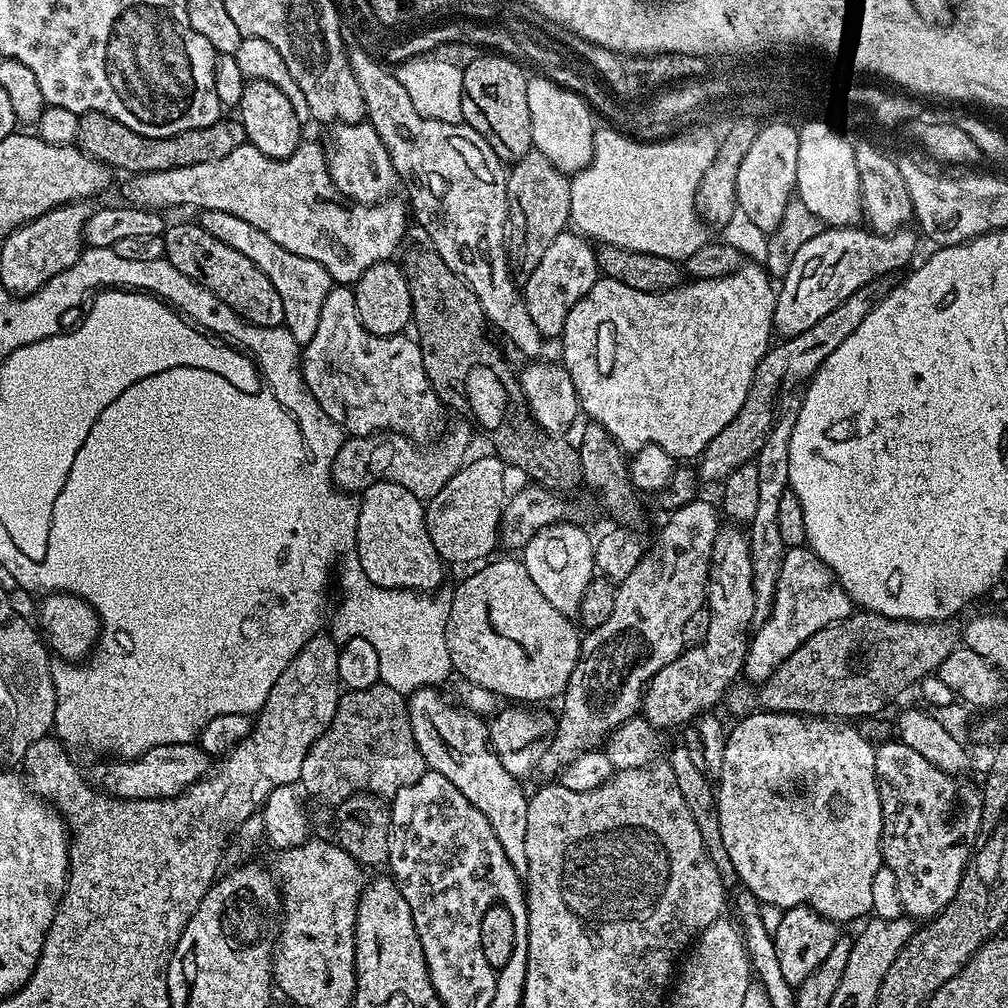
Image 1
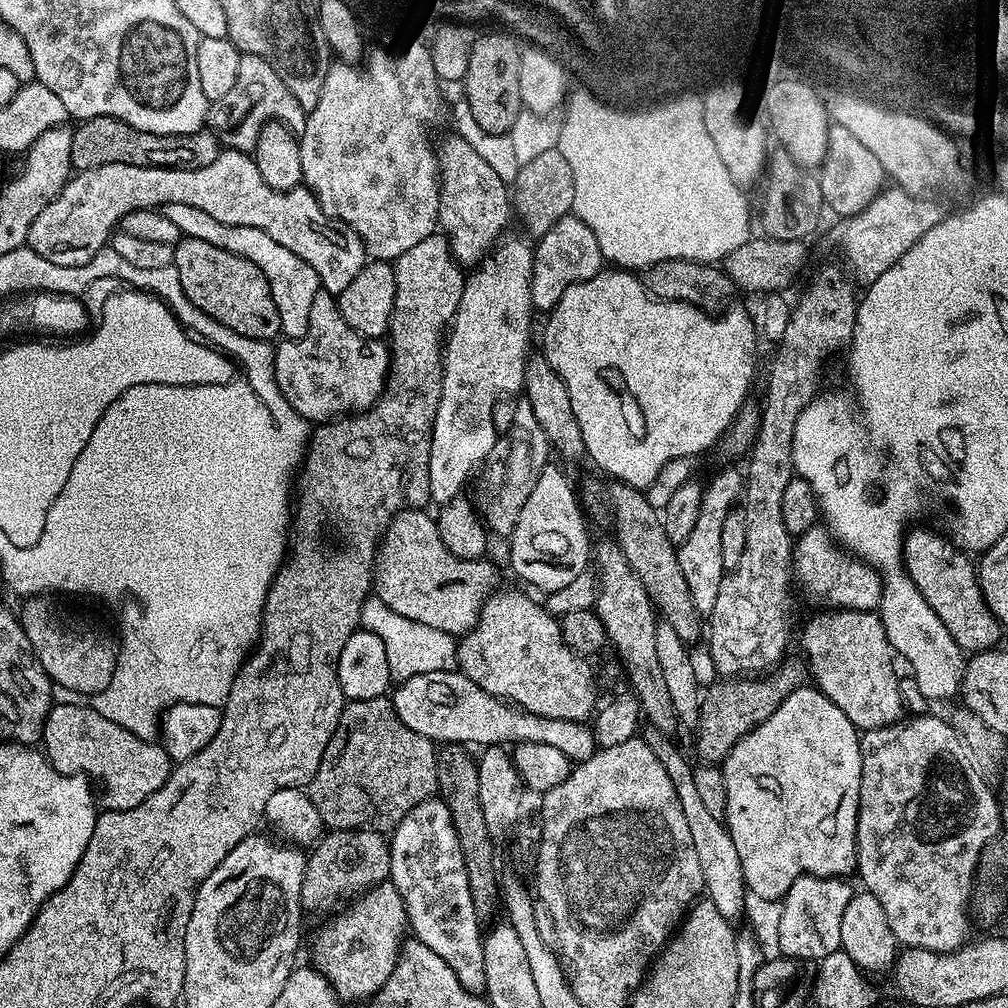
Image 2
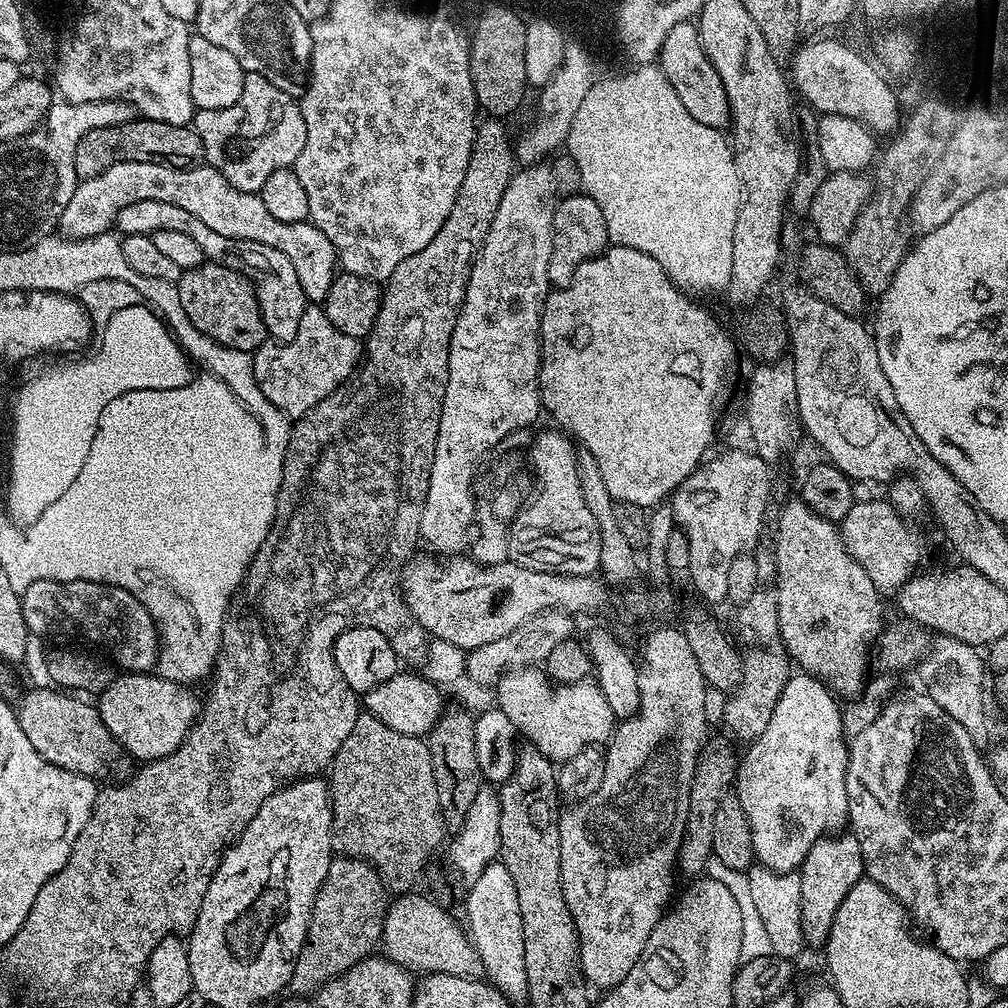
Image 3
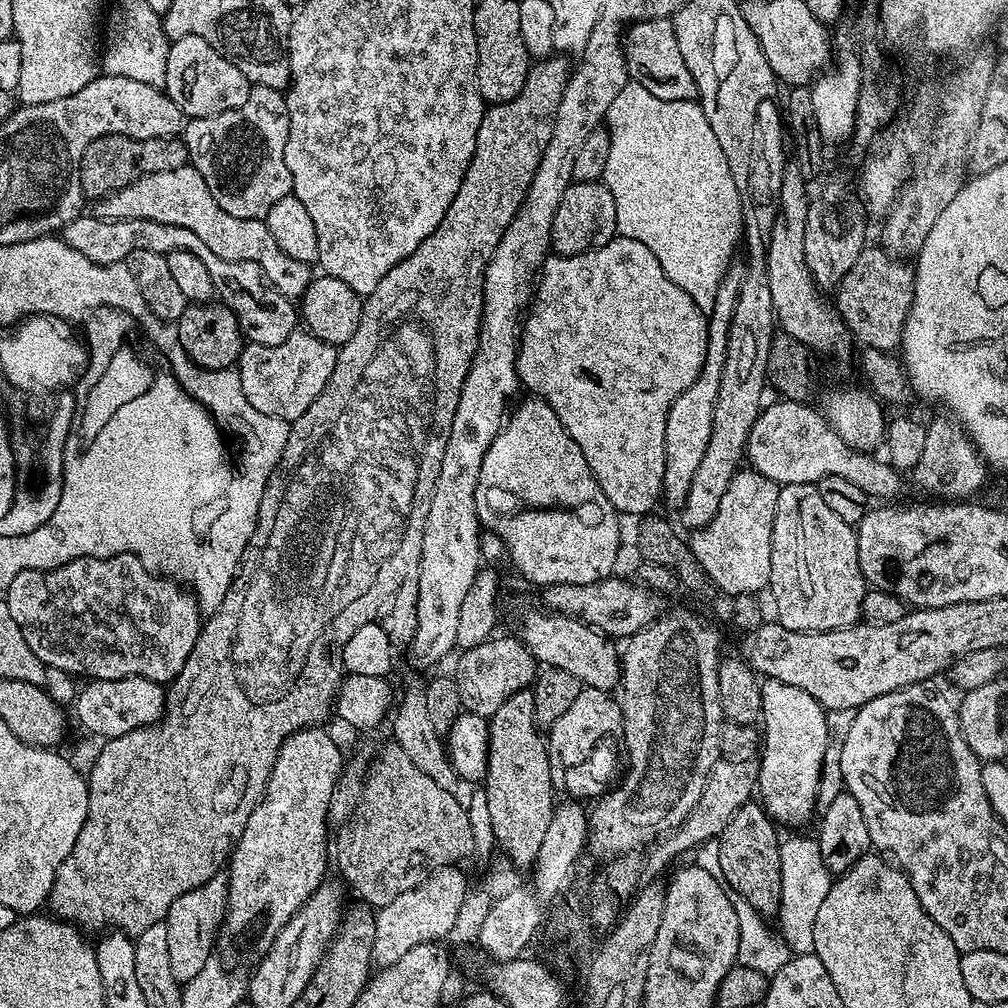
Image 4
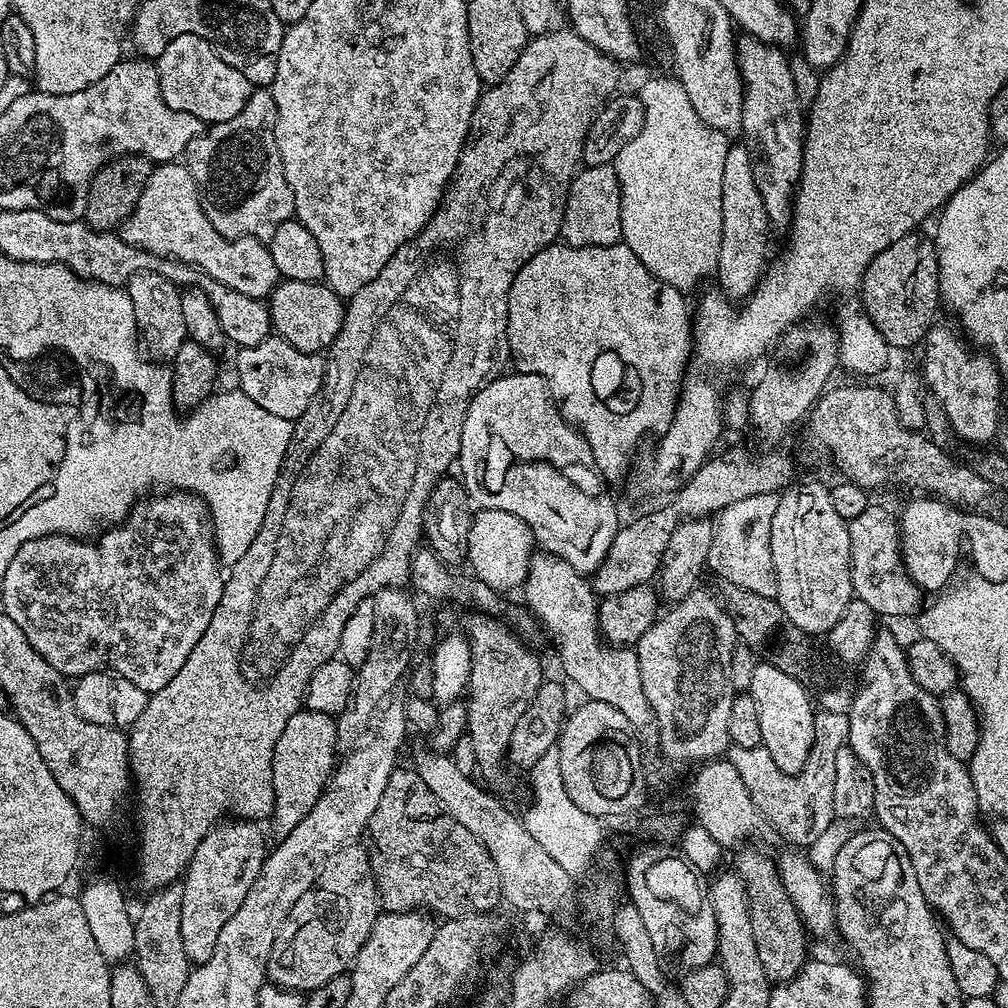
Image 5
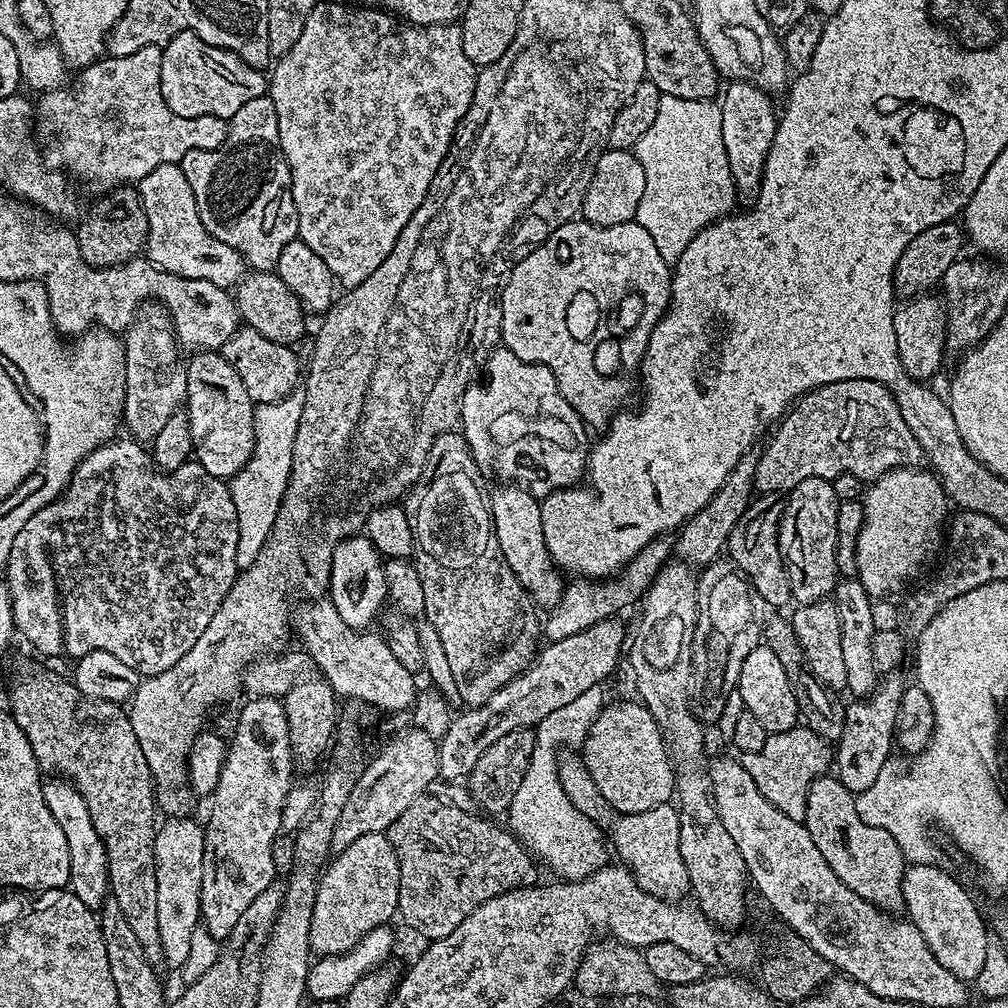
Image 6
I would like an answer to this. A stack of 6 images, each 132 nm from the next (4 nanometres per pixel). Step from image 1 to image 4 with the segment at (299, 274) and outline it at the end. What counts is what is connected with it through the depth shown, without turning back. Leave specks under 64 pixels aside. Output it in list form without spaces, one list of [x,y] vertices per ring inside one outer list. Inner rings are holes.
[[[81,214],[75,220],[71,220],[62,230],[62,238],[71,248],[78,250],[78,254],[90,258],[90,262],[95,264],[119,264],[124,262],[127,255],[133,253],[134,250],[152,250],[165,254],[174,250],[186,250],[190,254],[195,254],[206,265],[206,270],[210,270],[210,282],[214,282],[214,290],[219,303],[226,305],[234,314],[234,318],[238,318],[238,326],[247,343],[258,346],[278,346],[286,342],[286,338],[290,338],[292,332],[297,331],[297,305],[265,281],[259,264],[239,264],[218,258],[218,254],[214,254],[214,250],[210,250],[210,246],[206,246],[206,242],[202,242],[198,234],[182,226],[166,226],[162,222],[153,220],[99,220],[95,214],[88,214],[88,216]]]

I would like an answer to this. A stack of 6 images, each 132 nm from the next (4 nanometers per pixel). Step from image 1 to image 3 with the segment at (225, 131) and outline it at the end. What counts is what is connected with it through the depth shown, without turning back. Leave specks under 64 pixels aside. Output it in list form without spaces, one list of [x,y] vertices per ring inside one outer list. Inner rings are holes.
[[[133,118],[130,122],[90,130],[74,150],[74,170],[80,180],[94,178],[110,170],[110,166],[118,166],[118,162],[154,162],[171,168],[199,168],[205,163],[202,138],[198,138],[195,128],[187,124],[170,126],[170,122]]]

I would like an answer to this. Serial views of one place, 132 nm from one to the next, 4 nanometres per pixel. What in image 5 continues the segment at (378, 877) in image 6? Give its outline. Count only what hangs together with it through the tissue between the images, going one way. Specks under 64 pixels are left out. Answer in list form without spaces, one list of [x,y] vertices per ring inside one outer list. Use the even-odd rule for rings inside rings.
[[[353,842],[330,854],[314,886],[310,886],[310,890],[306,890],[306,894],[294,902],[290,914],[286,914],[286,922],[282,922],[282,930],[278,930],[278,938],[274,938],[274,946],[270,950],[267,979],[279,988],[304,994],[330,982],[330,978],[345,975],[370,938],[370,930],[374,930],[374,922],[381,912],[380,892],[376,889],[376,879],[372,876],[372,862],[368,859],[367,847]]]

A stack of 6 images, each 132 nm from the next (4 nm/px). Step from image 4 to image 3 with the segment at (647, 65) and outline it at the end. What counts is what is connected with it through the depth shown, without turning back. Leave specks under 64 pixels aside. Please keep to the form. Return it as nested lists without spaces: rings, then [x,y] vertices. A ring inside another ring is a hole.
[[[695,23],[679,24],[670,30],[670,34],[666,34],[658,53],[658,67],[670,86],[674,86],[674,94],[678,94],[682,106],[686,106],[686,110],[690,110],[690,114],[698,118],[702,126],[721,130],[729,127],[726,90],[722,86],[722,78],[718,78],[718,70],[714,70],[710,58],[702,50],[700,29]]]

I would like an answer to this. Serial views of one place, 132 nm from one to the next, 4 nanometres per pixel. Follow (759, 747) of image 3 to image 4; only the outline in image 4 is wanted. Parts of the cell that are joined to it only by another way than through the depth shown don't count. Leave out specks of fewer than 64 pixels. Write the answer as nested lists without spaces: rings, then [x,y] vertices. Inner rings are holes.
[[[765,679],[761,683],[762,690],[762,751],[758,756],[756,783],[758,796],[764,805],[764,811],[772,817],[777,825],[804,824],[812,816],[820,795],[820,775],[824,769],[824,755],[830,747],[830,729],[826,710],[806,690],[798,690],[798,686],[786,686],[786,682]]]

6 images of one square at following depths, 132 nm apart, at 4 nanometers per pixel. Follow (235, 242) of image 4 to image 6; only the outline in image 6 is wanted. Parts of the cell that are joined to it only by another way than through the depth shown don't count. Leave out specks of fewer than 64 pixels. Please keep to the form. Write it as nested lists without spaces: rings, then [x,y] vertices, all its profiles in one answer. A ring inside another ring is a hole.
[[[163,164],[158,170],[150,170],[146,178],[138,181],[138,191],[148,223],[148,263],[182,278],[202,278],[214,282],[214,286],[235,289],[246,275],[244,256],[226,246],[226,242],[218,242],[218,238],[211,236],[206,226],[202,226],[194,202],[194,190],[190,190],[190,182],[186,182],[186,174],[182,174],[180,165]]]

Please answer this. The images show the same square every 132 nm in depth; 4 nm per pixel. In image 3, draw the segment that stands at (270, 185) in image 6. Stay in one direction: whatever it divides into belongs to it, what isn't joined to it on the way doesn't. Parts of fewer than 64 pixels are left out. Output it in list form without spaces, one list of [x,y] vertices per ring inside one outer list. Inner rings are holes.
[[[257,72],[245,75],[242,98],[238,98],[234,106],[226,106],[222,110],[199,110],[193,115],[191,127],[195,128],[198,138],[202,138],[207,167],[218,170],[230,186],[243,192],[259,194],[262,186],[266,186],[266,178],[279,168],[292,168],[298,154],[302,154],[302,146],[306,146],[306,122],[300,113],[299,103]]]

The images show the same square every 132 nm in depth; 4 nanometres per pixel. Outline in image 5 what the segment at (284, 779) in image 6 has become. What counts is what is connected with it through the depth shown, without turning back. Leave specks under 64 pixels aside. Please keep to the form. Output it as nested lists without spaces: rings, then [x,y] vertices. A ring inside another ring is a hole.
[[[239,818],[229,819],[211,828],[202,838],[194,858],[188,863],[182,877],[184,889],[182,890],[182,950],[186,950],[186,958],[193,965],[204,964],[214,954],[214,946],[218,946],[218,934],[222,934],[222,926],[234,918],[234,910],[242,906],[242,898],[250,890],[250,886],[258,878],[264,865],[266,847],[264,836],[260,833],[259,823]]]

